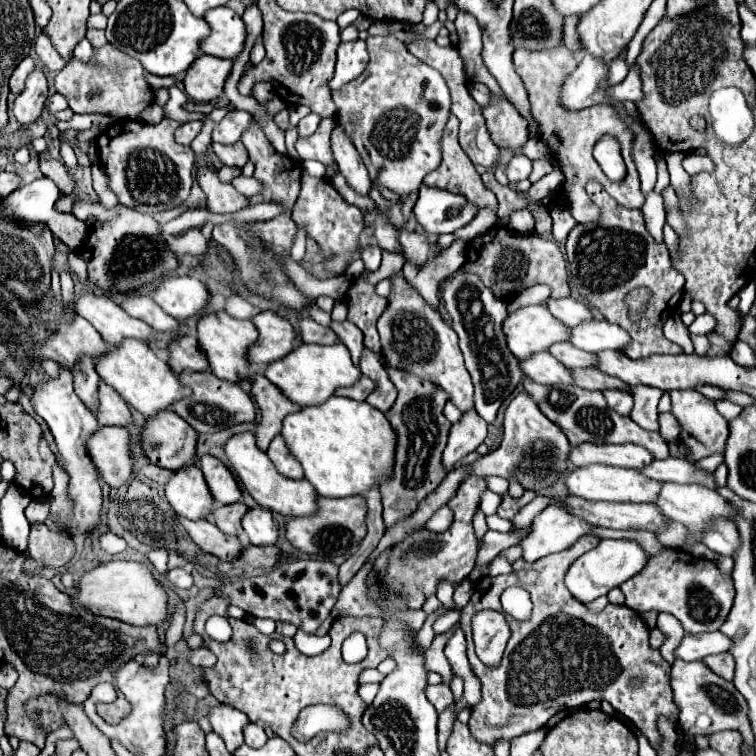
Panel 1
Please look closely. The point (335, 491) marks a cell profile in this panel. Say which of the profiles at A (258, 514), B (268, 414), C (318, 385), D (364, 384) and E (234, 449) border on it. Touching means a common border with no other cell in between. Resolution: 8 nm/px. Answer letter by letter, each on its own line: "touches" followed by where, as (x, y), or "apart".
A: apart
B: touches (286, 416)
C: touches (320, 404)
D: touches (350, 398)
E: touches (312, 485)

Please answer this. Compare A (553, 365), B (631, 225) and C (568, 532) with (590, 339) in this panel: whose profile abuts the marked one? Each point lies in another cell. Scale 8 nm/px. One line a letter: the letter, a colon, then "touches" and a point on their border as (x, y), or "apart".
A: apart
B: touches (622, 329)
C: apart

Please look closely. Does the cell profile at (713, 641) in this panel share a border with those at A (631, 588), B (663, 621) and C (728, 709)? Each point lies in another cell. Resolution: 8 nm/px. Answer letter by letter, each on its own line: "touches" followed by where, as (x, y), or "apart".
A: touches (702, 632)
B: touches (678, 645)
C: touches (689, 660)

